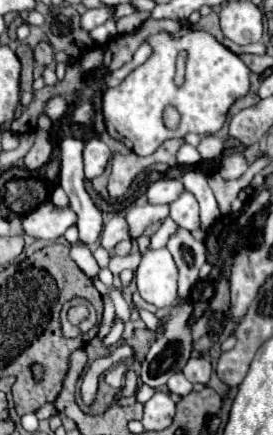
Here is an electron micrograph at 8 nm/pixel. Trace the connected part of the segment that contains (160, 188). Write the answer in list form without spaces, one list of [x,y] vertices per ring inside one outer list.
[[[161,178],[149,186],[147,196],[149,196],[151,204],[169,204],[175,198],[179,198],[179,194],[183,194],[183,192],[185,192],[185,186],[181,184],[181,180]]]

